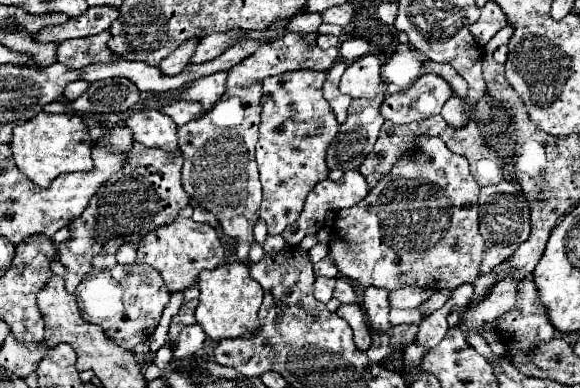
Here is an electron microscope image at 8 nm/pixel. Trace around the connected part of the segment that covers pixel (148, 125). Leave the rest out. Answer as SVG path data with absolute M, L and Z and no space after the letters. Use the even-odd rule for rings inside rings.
M141 111L131 115L125 123L133 131L135 141L145 147L157 147L169 153L179 151L177 125L169 115L163 115L161 111Z

